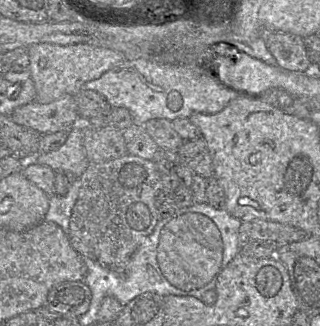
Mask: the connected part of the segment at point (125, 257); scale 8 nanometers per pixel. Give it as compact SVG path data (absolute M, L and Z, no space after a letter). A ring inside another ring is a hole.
M125 154L101 162L89 162L80 176L81 187L72 209L68 237L72 247L116 273L124 273L139 245L159 222L156 196L161 187L161 173L153 160Z

